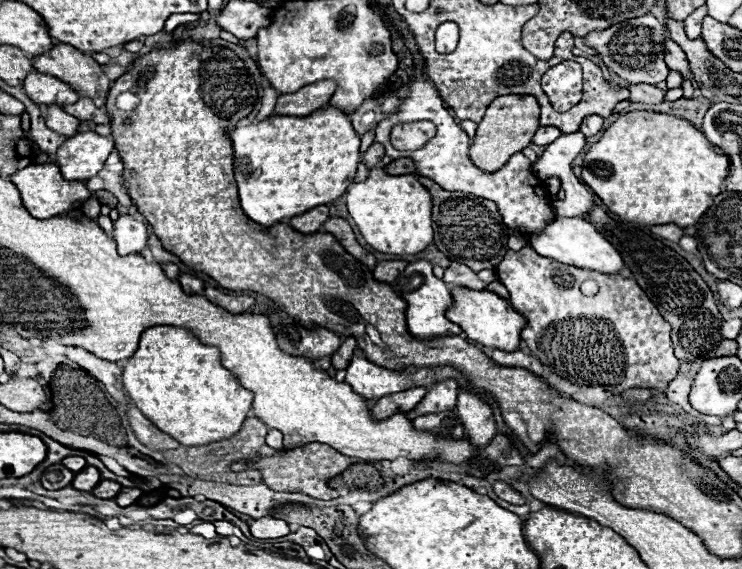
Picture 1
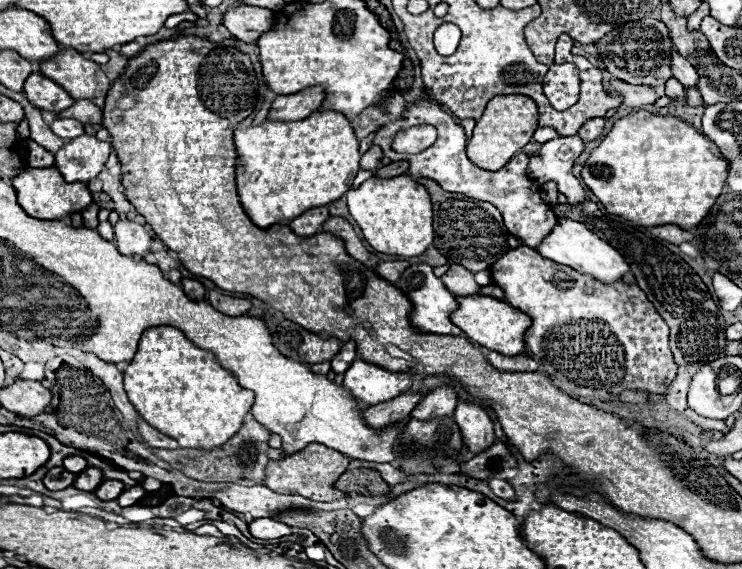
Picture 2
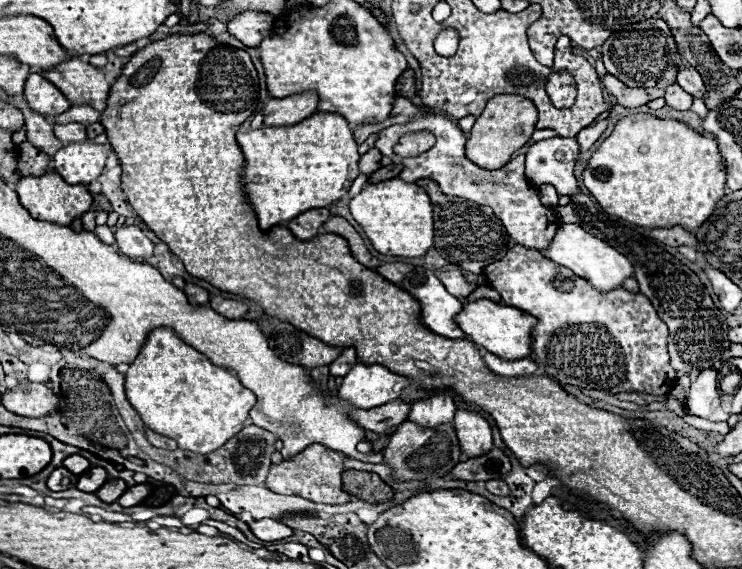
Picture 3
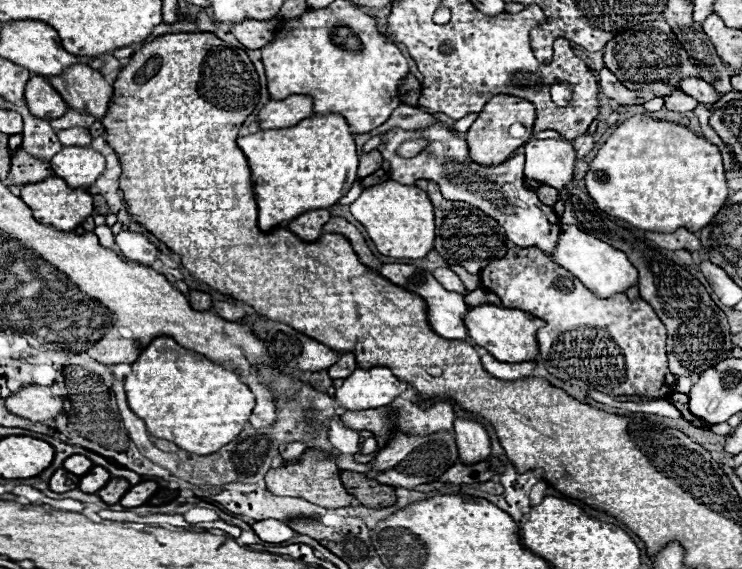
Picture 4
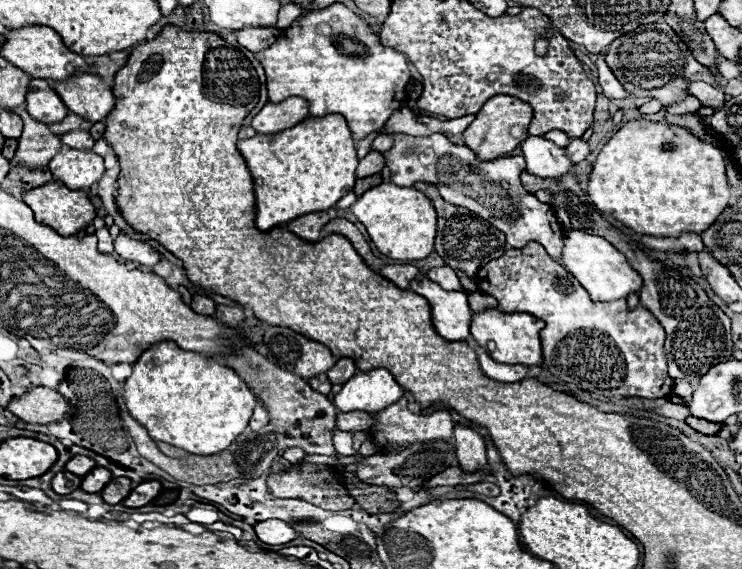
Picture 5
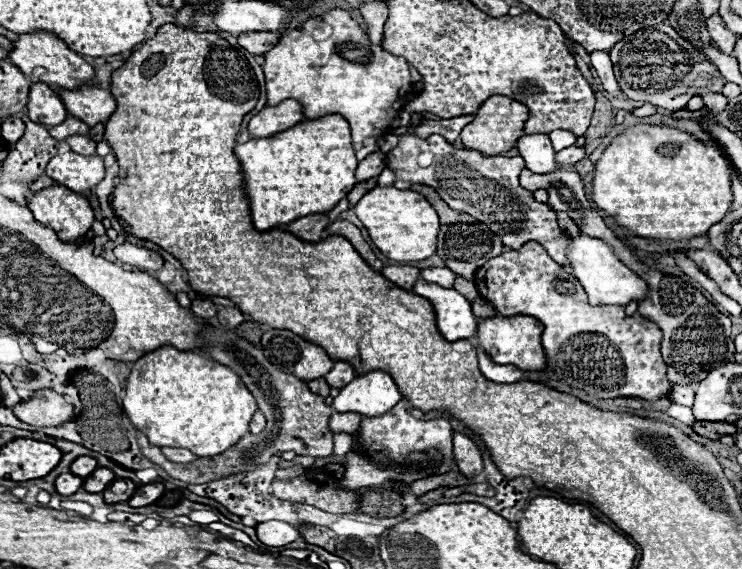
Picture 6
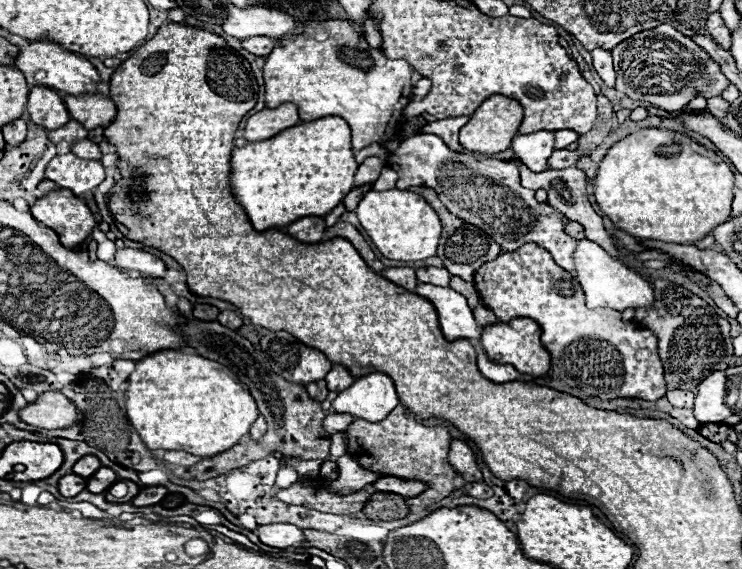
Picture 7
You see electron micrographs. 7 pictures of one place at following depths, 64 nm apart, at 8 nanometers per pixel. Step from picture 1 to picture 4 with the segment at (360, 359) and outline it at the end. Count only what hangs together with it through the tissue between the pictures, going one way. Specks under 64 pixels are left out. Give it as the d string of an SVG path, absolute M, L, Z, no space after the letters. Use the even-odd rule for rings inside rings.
M356 368L336 390L338 402L348 410L370 410L388 406L408 388L388 368Z

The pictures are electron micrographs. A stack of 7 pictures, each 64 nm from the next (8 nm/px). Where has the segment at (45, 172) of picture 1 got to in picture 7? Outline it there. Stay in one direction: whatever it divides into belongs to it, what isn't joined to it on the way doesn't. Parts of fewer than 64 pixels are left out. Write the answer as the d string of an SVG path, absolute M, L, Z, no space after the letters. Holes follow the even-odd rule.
M52 190L48 194L44 194L42 198L38 198L32 206L30 206L30 212L32 216L46 224L48 228L52 228L58 236L60 236L60 242L66 246L66 248L74 248L74 246L80 246L88 236L90 232L94 230L96 226L96 220L90 212L90 208L86 206L84 200L76 198L70 190Z

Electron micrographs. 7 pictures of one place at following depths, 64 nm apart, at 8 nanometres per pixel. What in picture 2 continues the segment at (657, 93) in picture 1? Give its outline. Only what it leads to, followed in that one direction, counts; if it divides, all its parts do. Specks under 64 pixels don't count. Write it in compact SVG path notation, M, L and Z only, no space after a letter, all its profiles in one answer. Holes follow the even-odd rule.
M612 80L612 88L614 92L622 94L624 96L624 104L626 106L642 106L642 104L654 104L660 96L650 88L650 86L632 86L632 84L626 84L622 80Z

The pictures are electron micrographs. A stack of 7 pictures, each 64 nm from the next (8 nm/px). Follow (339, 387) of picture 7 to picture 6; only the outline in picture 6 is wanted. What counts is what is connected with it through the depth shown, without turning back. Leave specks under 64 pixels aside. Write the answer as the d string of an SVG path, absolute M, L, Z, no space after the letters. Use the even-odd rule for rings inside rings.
M336 362L334 368L326 374L326 382L332 388L344 388L354 378L354 368L348 362Z

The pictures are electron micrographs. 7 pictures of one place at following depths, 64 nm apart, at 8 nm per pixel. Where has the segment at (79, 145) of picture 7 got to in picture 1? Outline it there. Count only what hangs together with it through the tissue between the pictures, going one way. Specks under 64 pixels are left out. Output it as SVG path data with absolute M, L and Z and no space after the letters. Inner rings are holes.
M48 104L48 118L46 118L48 128L52 128L58 134L64 134L66 138L76 134L78 128L78 118L70 116L60 104Z

